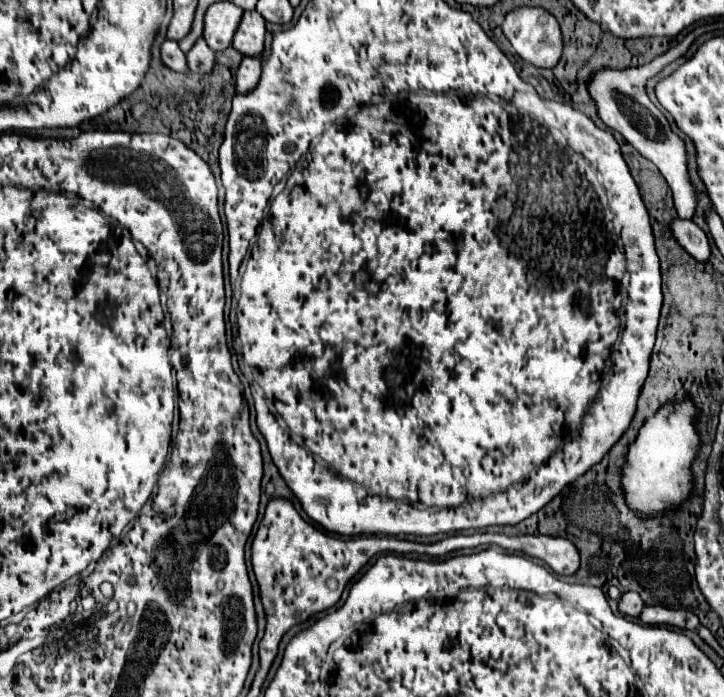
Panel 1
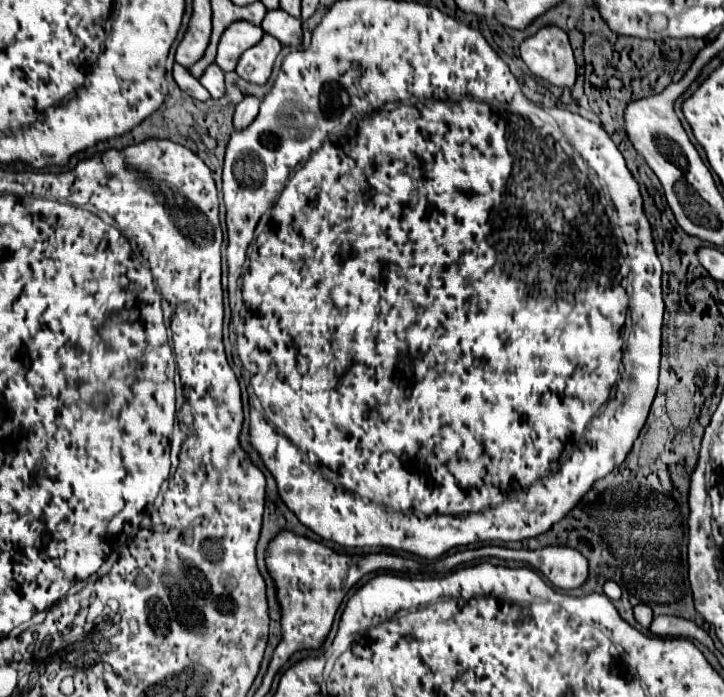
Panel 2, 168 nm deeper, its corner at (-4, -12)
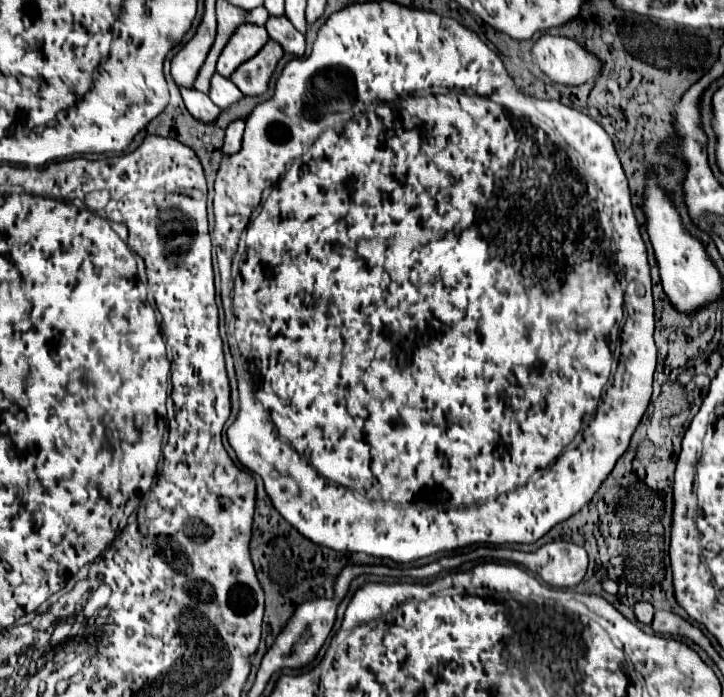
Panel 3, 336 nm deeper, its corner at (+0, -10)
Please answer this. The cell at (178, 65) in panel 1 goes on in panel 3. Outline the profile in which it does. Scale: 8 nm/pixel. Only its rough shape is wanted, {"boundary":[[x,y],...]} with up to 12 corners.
{"boundary":[[195,88],[181,90],[187,110],[201,122],[213,122],[219,108]]}

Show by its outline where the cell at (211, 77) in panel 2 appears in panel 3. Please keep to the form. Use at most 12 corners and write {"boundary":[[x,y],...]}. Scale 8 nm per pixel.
{"boundary":[[213,74],[209,98],[229,108],[241,90],[225,76]]}

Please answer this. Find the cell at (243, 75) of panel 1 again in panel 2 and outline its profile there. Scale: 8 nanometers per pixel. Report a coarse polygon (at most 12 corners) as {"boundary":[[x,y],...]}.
{"boundary":[[245,96],[235,108],[235,130],[247,128],[259,112],[259,100]]}

